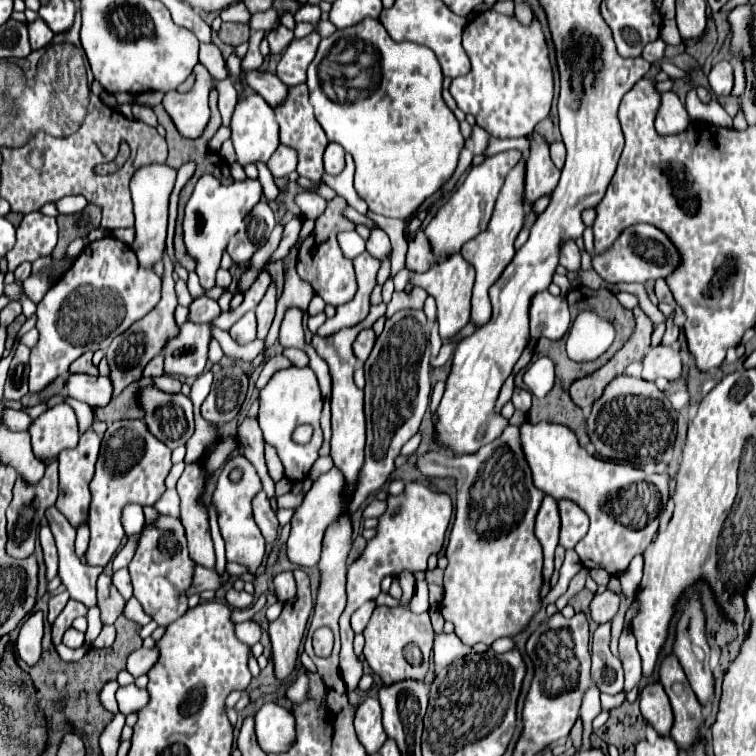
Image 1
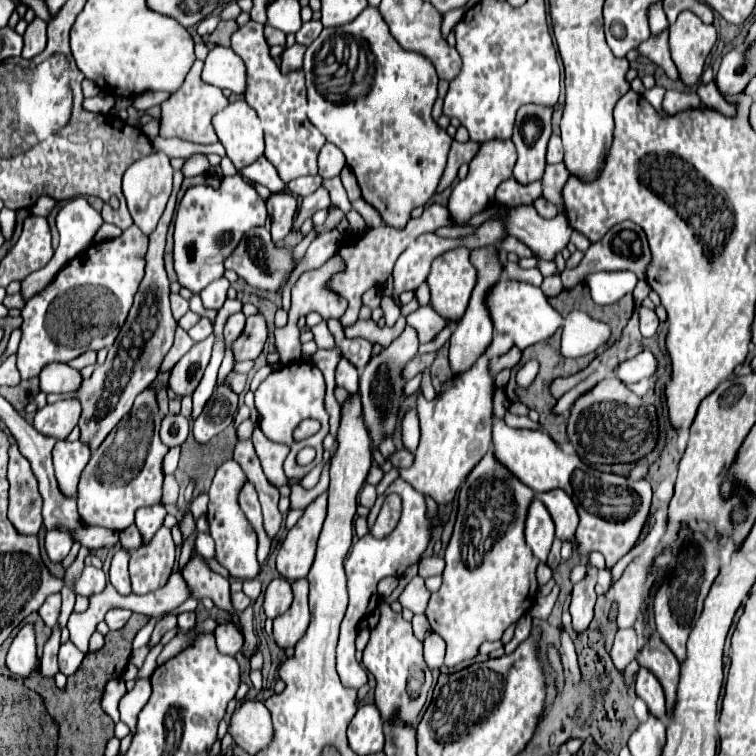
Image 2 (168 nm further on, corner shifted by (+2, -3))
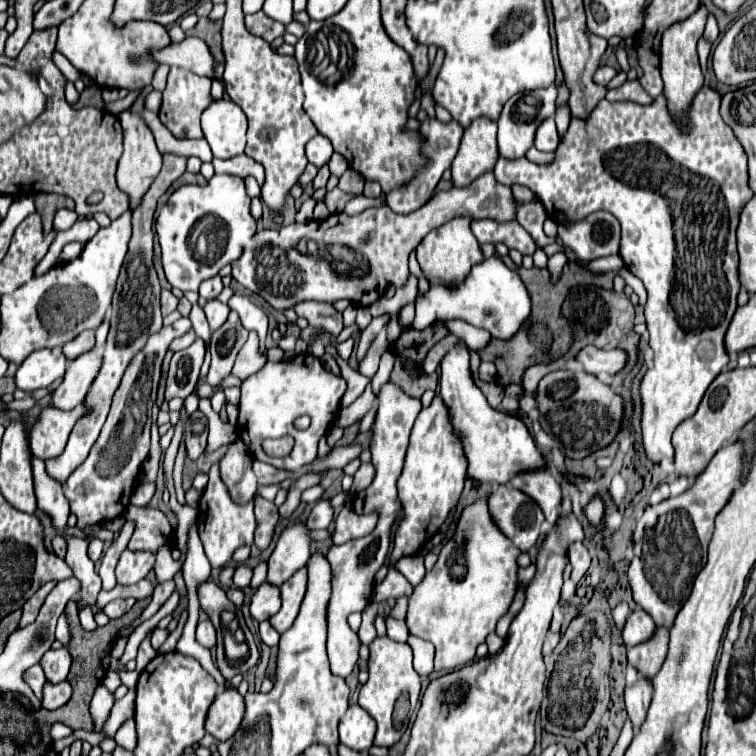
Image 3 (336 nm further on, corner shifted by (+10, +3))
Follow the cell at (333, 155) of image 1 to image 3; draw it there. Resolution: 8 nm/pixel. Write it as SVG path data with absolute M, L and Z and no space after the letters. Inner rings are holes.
M322 134L314 136L306 144L306 156L308 156L308 162L312 162L316 168L322 168L324 164L328 164L328 160L332 156L330 140L326 140L326 136L322 136Z

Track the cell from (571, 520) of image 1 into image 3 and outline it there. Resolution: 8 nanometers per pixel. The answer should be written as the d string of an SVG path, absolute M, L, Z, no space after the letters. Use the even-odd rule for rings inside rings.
M538 470L538 472L526 472L522 476L514 476L510 480L514 488L528 494L544 512L546 522L552 526L556 524L560 516L560 504L562 504L562 490L556 478L550 474L550 470Z

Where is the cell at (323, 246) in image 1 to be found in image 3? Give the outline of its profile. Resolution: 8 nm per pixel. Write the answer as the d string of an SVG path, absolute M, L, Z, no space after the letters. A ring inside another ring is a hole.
M304 300L294 306L298 316L304 316L310 326L314 328L326 328L332 336L338 336L344 328L342 314L330 304L330 302L316 302L316 300Z

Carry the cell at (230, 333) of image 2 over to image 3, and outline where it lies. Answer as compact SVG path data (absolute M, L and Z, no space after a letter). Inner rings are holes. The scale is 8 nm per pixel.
M208 300L208 304L204 306L204 312L206 312L206 318L210 322L210 328L218 330L226 322L230 308L228 308L228 304L222 304L218 300Z

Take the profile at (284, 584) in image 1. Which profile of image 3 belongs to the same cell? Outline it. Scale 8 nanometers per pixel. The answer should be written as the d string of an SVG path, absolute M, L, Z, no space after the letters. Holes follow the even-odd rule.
M264 582L252 596L250 614L254 620L262 622L272 618L278 610L280 610L280 588L270 582Z

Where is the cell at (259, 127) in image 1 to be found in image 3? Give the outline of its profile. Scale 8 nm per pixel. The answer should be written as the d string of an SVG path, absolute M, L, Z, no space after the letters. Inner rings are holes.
M216 100L202 114L202 130L216 158L234 158L246 148L248 120L232 100Z

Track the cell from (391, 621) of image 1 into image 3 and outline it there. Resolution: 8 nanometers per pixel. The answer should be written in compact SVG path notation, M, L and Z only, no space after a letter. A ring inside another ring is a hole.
M378 636L370 646L370 658L368 658L368 670L370 670L370 678L368 682L362 686L360 690L360 698L358 704L376 720L378 724L378 732L376 732L376 746L392 746L400 740L408 727L405 722L400 729L394 726L394 704L398 700L400 694L406 692L408 700L410 700L410 709L415 710L420 701L420 676L418 672L412 668L412 648L406 642L396 642L388 636Z

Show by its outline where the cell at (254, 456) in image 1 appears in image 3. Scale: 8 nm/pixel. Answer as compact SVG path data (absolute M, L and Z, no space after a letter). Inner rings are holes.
M260 494L254 496L254 514L256 514L256 536L254 536L254 544L264 550L274 534L276 522L278 522L278 508L274 506L274 502L264 500Z

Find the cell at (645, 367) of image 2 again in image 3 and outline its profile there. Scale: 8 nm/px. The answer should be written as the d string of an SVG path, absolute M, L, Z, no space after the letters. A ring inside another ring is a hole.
M586 346L576 358L584 364L584 370L594 376L614 376L626 366L628 354L620 348L600 350L596 346Z

